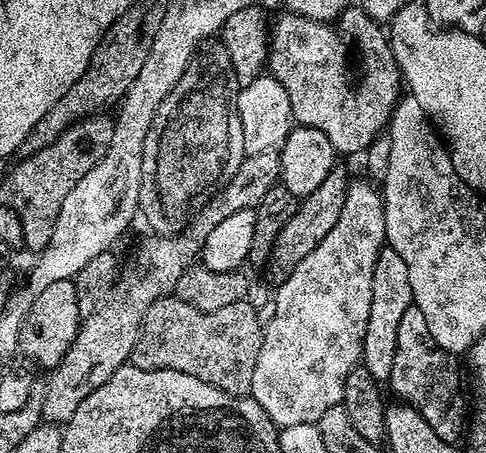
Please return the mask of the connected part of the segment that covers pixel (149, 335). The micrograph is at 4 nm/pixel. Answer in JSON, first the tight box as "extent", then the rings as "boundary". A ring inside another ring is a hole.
{"extent":[129,295,264,397],"boundary":[[[173,295],[156,299],[146,309],[136,347],[132,347],[130,352],[129,364],[141,369],[184,371],[184,375],[196,375],[196,379],[228,395],[245,397],[252,387],[252,375],[256,371],[256,359],[260,359],[264,332],[263,318],[258,318],[257,311],[250,304],[249,300],[237,301],[228,303],[228,307],[220,307],[220,311],[200,311]]]}

